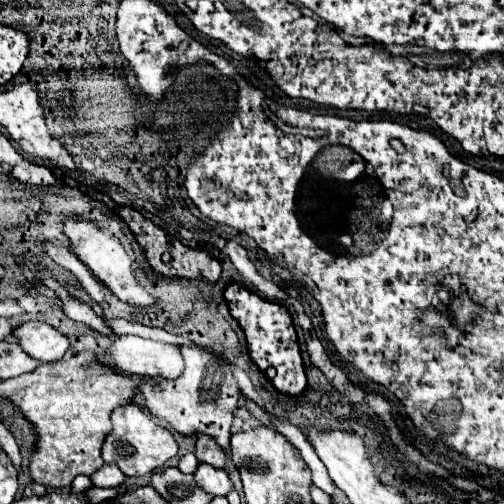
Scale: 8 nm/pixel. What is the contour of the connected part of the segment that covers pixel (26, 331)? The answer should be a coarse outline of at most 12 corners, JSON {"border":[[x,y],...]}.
{"border":[[42,321],[14,329],[22,351],[40,363],[58,361],[70,341]]}

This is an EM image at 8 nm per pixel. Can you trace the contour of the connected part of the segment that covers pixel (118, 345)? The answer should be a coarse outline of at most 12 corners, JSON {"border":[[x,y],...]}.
{"border":[[116,337],[114,371],[176,379],[184,371],[178,345]]}

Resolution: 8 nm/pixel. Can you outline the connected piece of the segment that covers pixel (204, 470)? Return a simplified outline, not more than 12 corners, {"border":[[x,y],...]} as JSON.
{"border":[[198,463],[196,485],[214,497],[226,497],[232,481],[224,469]]}

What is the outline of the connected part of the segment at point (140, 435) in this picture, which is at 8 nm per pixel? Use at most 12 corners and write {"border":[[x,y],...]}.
{"border":[[134,403],[112,413],[104,463],[152,473],[178,443]]}

